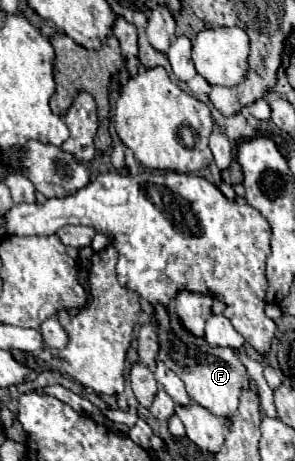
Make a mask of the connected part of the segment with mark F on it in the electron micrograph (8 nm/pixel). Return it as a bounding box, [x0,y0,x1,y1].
[154,306,250,418]

